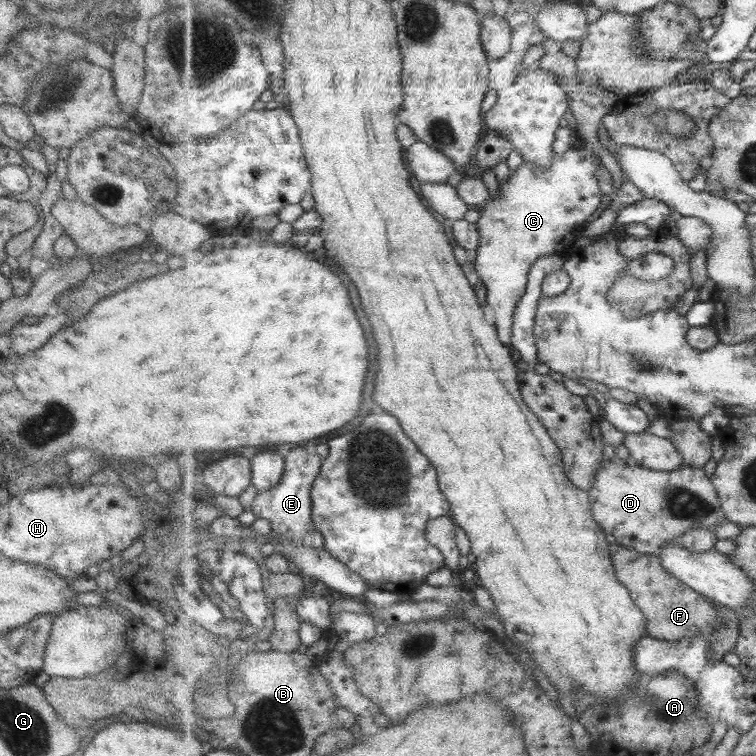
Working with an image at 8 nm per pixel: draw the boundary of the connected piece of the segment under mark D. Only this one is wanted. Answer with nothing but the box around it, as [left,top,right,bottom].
[589,455,727,554]

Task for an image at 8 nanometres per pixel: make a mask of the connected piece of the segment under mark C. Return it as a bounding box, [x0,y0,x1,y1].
[474,140,602,346]

